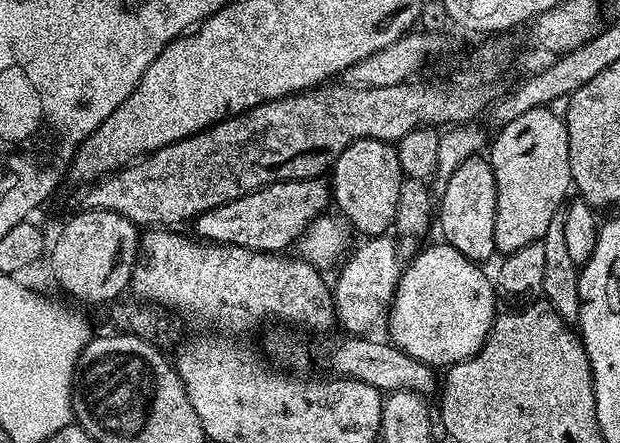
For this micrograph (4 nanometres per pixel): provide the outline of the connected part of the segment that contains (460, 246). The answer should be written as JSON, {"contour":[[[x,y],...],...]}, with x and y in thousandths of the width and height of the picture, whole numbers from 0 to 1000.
{"contour":[[[768,350],[750,359],[737,386],[724,402],[715,445],[705,454],[705,508],[715,524],[713,542],[727,553],[744,576],[768,594],[781,594],[792,578],[800,578],[795,540],[795,503],[802,476],[802,413],[795,377],[784,352]]]}

